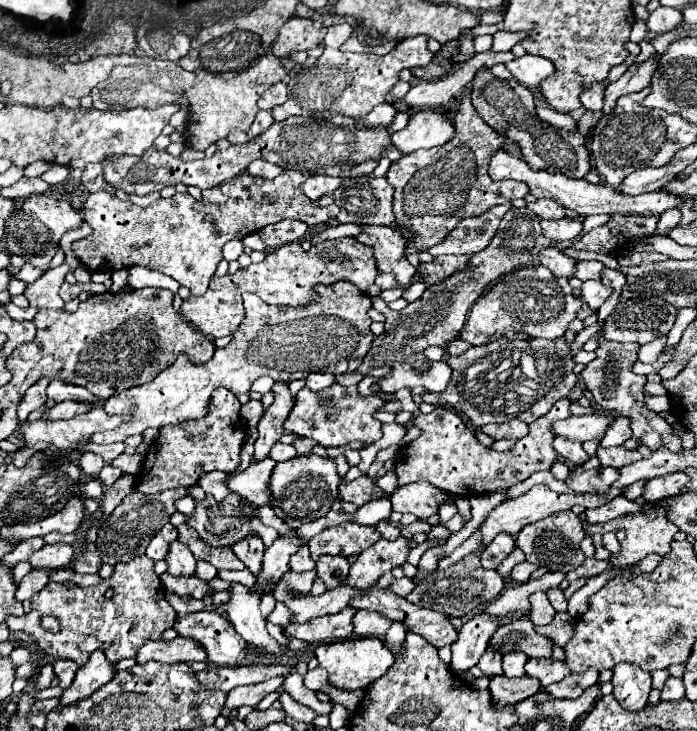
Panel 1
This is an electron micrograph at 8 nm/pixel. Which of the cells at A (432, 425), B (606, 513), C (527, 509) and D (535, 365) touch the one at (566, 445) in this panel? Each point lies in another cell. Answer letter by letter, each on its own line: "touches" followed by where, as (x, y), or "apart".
A: touches (553, 445)
B: apart
C: apart
D: apart

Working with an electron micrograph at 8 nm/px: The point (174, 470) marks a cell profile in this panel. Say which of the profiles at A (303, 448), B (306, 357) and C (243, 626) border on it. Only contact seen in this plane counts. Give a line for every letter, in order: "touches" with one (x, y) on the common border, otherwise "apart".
A: apart
B: touches (206, 408)
C: apart

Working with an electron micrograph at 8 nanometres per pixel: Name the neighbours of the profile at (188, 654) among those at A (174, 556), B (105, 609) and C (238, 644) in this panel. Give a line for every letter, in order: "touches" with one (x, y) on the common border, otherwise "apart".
A: apart
B: touches (145, 643)
C: touches (197, 642)

